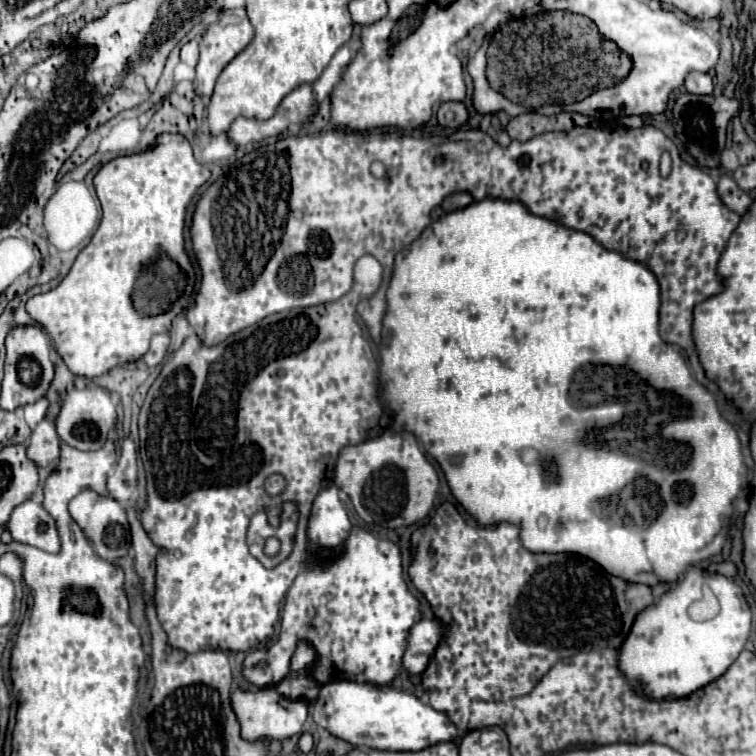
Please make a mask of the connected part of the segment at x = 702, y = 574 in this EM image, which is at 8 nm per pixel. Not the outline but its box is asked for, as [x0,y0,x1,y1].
[619,567,751,699]

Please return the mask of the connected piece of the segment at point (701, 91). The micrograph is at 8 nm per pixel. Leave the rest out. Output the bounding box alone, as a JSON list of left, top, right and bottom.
[685,73,713,95]

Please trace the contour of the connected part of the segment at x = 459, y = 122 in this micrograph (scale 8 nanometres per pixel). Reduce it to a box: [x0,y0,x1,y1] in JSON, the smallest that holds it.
[437,101,469,129]

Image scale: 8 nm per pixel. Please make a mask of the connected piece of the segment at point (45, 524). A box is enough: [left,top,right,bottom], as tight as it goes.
[7,499,61,553]

